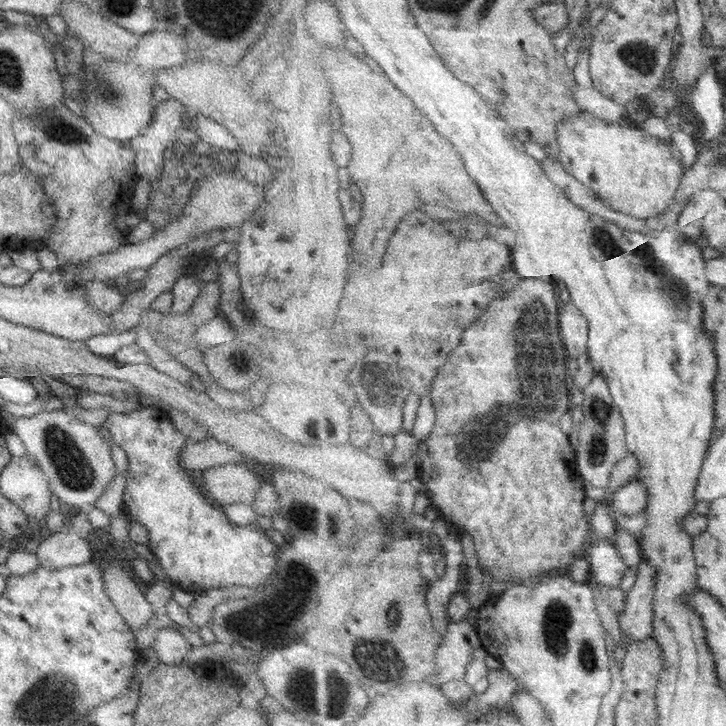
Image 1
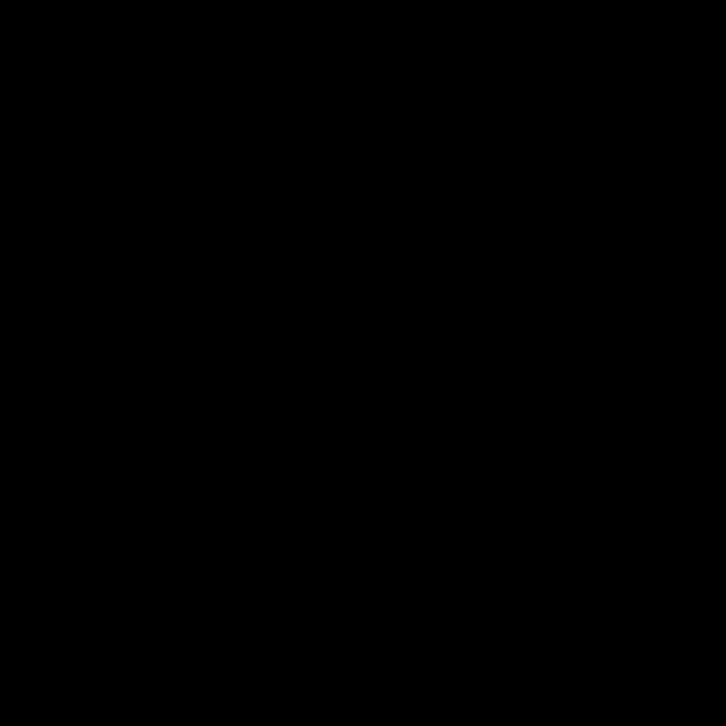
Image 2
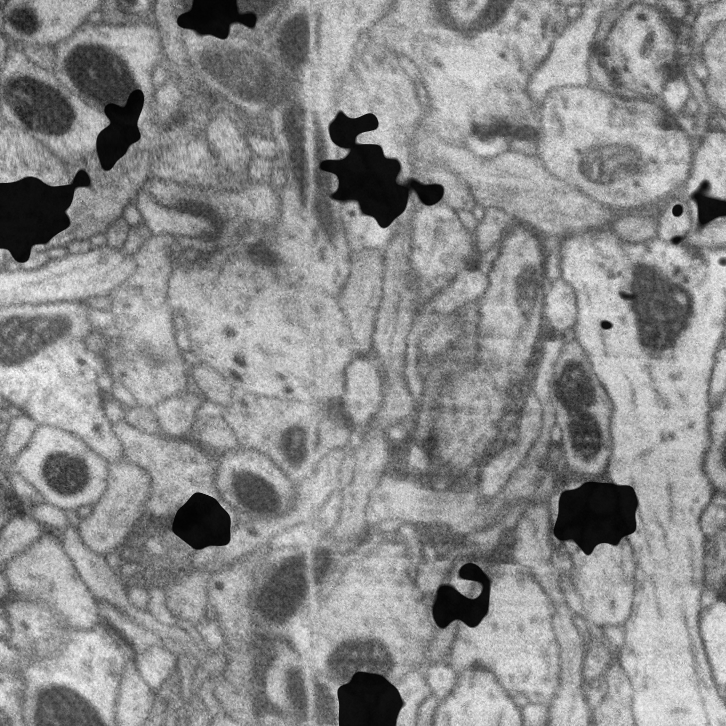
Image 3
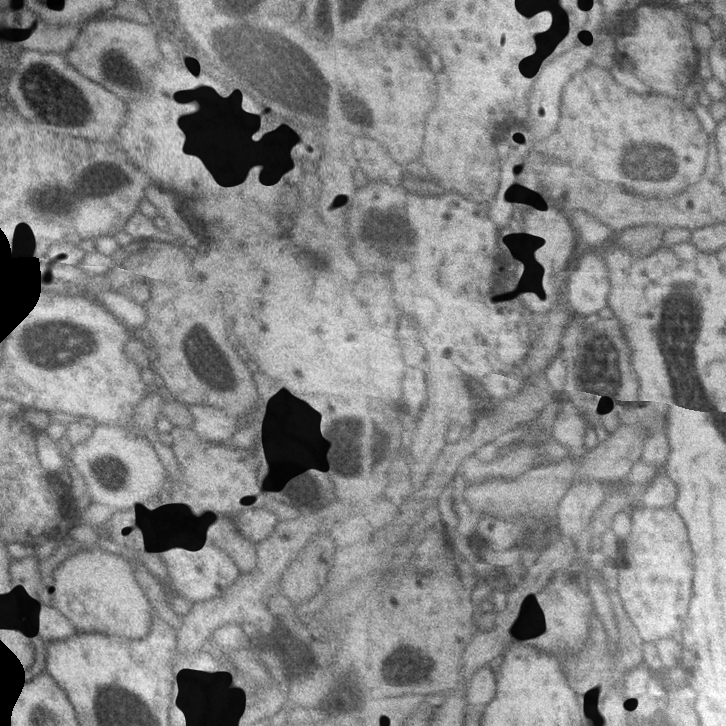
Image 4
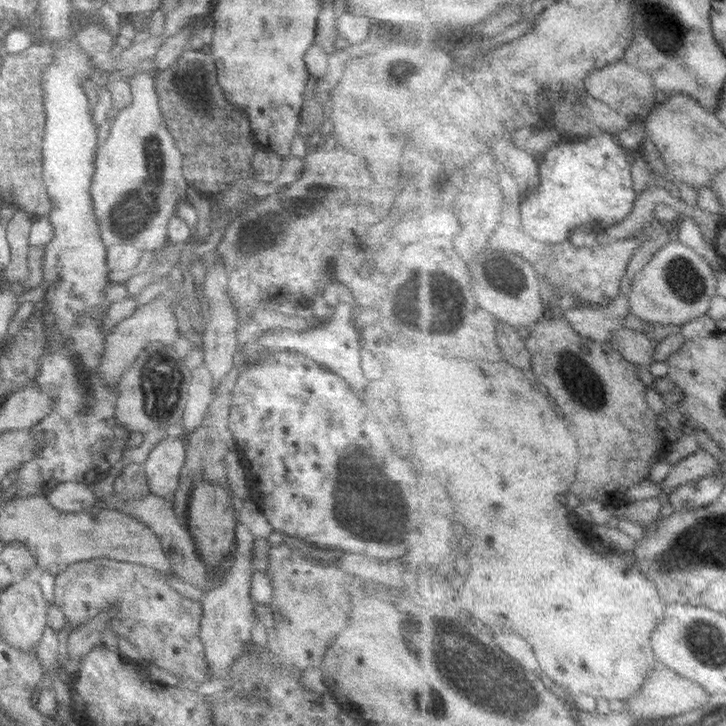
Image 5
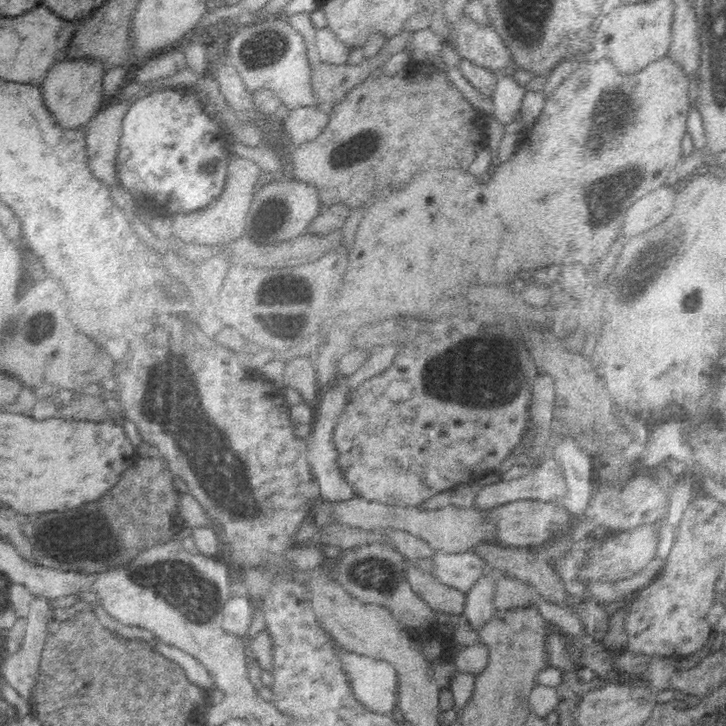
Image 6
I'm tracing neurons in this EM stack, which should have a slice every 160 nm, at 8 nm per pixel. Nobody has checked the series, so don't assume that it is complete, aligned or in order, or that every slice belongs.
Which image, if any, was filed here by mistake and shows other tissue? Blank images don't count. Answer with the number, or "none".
none

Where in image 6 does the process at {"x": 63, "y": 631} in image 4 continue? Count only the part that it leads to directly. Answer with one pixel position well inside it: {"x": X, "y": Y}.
{"x": 75, "y": 4}

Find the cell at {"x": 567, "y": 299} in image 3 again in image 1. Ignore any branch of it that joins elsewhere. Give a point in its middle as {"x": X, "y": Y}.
{"x": 575, "y": 326}

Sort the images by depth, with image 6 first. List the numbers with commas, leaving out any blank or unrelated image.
6, 5, 4, 3, 1

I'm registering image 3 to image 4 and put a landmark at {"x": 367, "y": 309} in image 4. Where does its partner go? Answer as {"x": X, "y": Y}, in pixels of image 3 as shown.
{"x": 342, "y": 314}

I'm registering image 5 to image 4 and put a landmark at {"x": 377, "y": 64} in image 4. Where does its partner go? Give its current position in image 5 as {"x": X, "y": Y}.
{"x": 381, "y": 677}

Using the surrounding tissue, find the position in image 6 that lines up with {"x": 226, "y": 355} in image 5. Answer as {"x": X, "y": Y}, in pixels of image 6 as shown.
{"x": 333, "y": 508}

